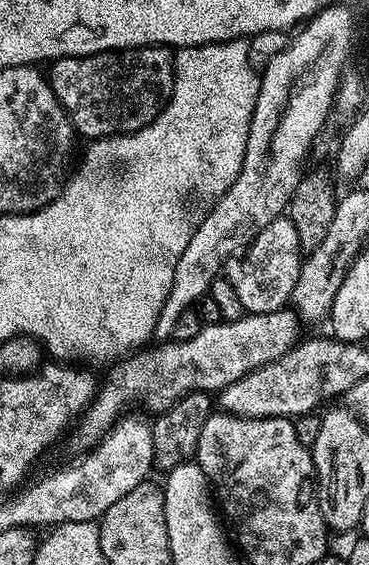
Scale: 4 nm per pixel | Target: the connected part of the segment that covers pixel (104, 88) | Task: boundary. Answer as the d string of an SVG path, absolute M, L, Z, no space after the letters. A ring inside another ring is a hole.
M105 50L99 54L85 54L79 58L56 58L49 63L48 79L52 92L66 111L71 124L79 135L86 140L110 138L118 135L118 91L112 77L112 54Z

